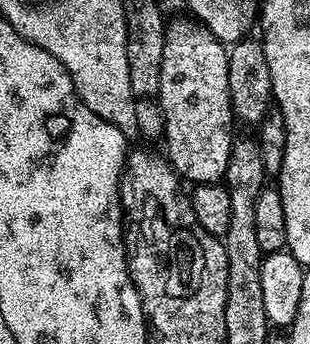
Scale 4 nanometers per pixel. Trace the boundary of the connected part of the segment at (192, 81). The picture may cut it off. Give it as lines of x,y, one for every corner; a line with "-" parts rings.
190,20
168,24
157,100
165,115
166,156
171,168
184,182
210,185
226,178
233,140
228,46
198,20

